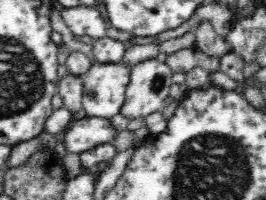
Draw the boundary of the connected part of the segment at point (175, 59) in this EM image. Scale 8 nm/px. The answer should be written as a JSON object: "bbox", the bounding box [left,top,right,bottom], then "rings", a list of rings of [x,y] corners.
{"bbox":[164,46,222,74],"rings":[[[192,46],[164,56],[164,62],[173,73],[186,74],[193,68],[203,68],[206,72],[214,73],[220,70],[222,56],[210,56],[199,48]]]}

